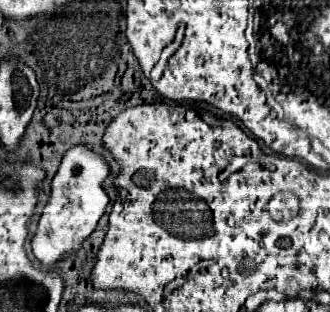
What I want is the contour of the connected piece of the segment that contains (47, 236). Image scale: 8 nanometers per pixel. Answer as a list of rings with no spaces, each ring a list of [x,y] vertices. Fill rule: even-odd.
[[[82,145],[72,147],[64,155],[62,165],[52,179],[50,201],[44,207],[38,229],[32,237],[32,253],[42,267],[52,267],[82,249],[82,243],[96,229],[96,223],[108,205],[108,195],[102,189],[102,181],[108,177],[108,173],[110,169],[104,159]]]

